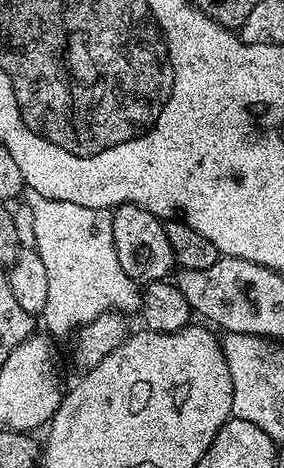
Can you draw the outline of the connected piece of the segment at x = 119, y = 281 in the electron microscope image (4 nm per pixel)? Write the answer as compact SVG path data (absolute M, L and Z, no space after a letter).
M27 190L24 202L32 209L32 229L34 230L33 250L38 252L44 261L45 272L48 273L48 299L44 305L41 318L46 318L45 330L51 336L73 336L76 329L90 323L96 317L111 313L137 312L142 305L139 284L134 283L120 269L120 261L116 257L116 245L112 241L112 221L109 210L88 209L84 205L72 205L72 201L52 201L40 193Z

